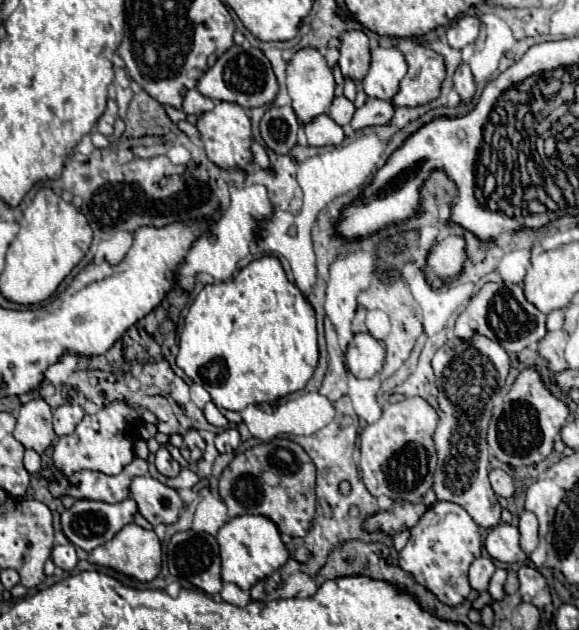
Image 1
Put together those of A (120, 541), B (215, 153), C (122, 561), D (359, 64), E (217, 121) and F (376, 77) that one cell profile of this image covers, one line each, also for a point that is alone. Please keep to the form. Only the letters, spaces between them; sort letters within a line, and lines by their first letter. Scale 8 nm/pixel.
A C
B E
D
F

